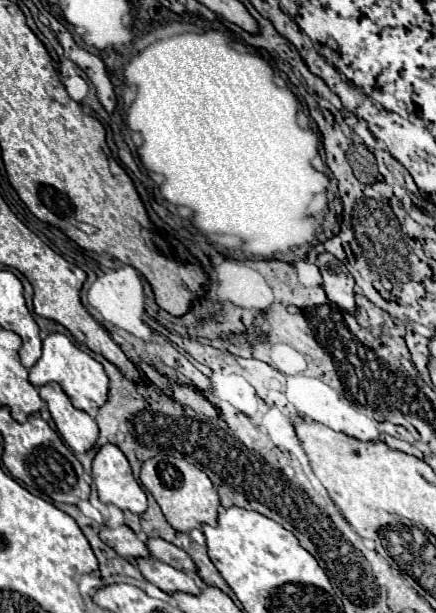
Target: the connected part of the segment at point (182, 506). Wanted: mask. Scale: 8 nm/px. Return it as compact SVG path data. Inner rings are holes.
M151 457L141 465L141 483L145 489L155 497L159 503L167 523L179 531L187 533L191 529L201 529L203 523L215 525L217 523L217 509L219 509L219 495L211 483L211 479L191 465L185 459L175 459L175 457Z

